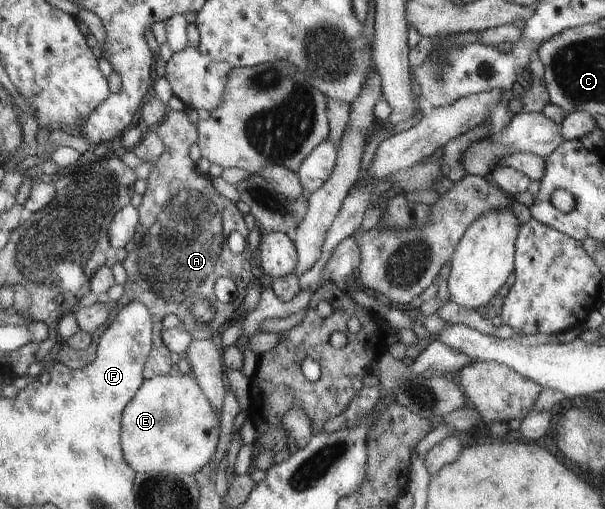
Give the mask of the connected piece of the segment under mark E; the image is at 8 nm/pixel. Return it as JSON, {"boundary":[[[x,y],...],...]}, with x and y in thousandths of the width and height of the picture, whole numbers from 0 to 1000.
{"boundary":[[[288,729],[278,737],[256,737],[250,743],[241,743],[235,750],[235,760],[228,762],[228,768],[223,772],[221,784],[212,792],[210,800],[203,804],[202,819],[202,876],[203,890],[208,894],[208,904],[212,914],[217,914],[220,923],[228,927],[278,927],[291,935],[302,935],[304,931],[319,933],[324,929],[336,914],[340,914],[344,906],[352,902],[352,890],[359,880],[359,870],[362,868],[364,855],[364,831],[362,815],[350,800],[349,788],[342,782],[342,774],[336,772],[336,762],[329,756],[329,750],[317,745],[317,733],[301,735],[294,729]]]}

